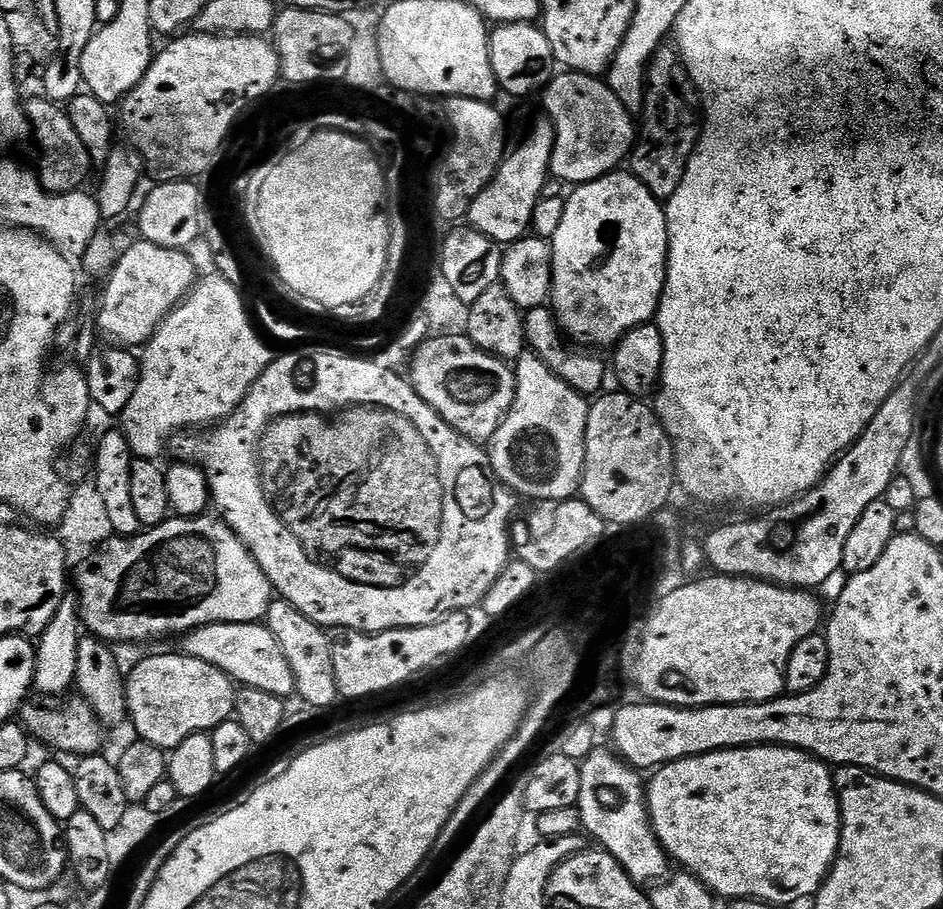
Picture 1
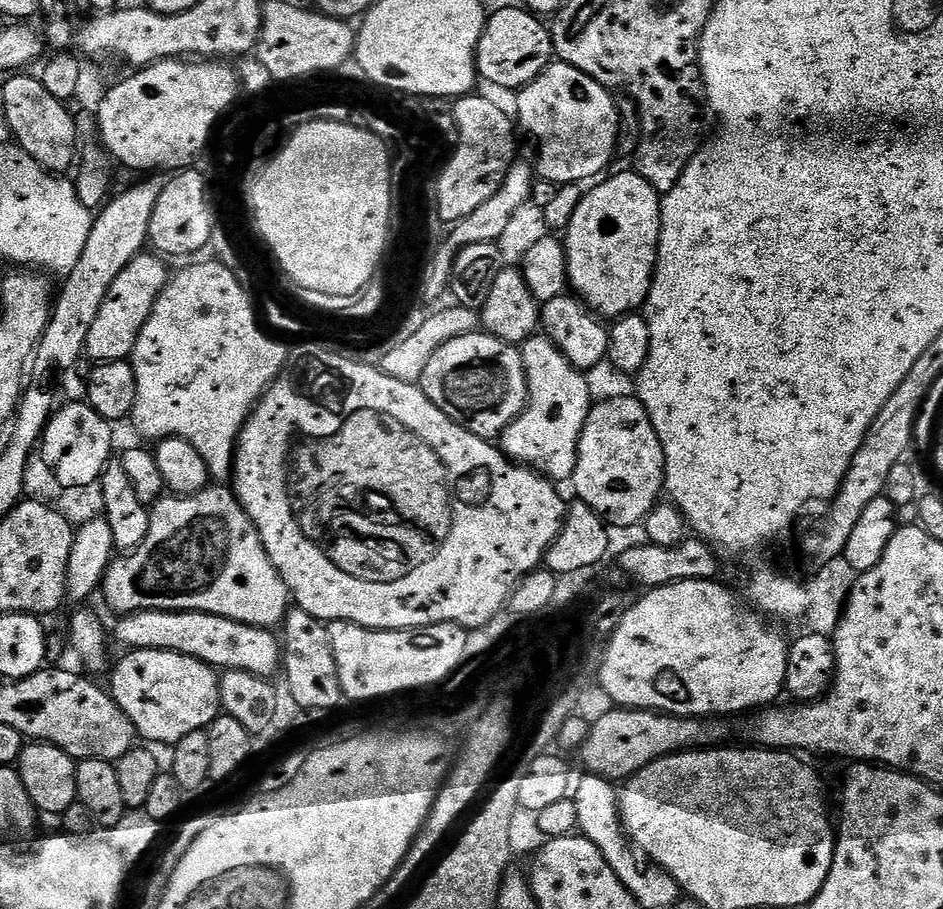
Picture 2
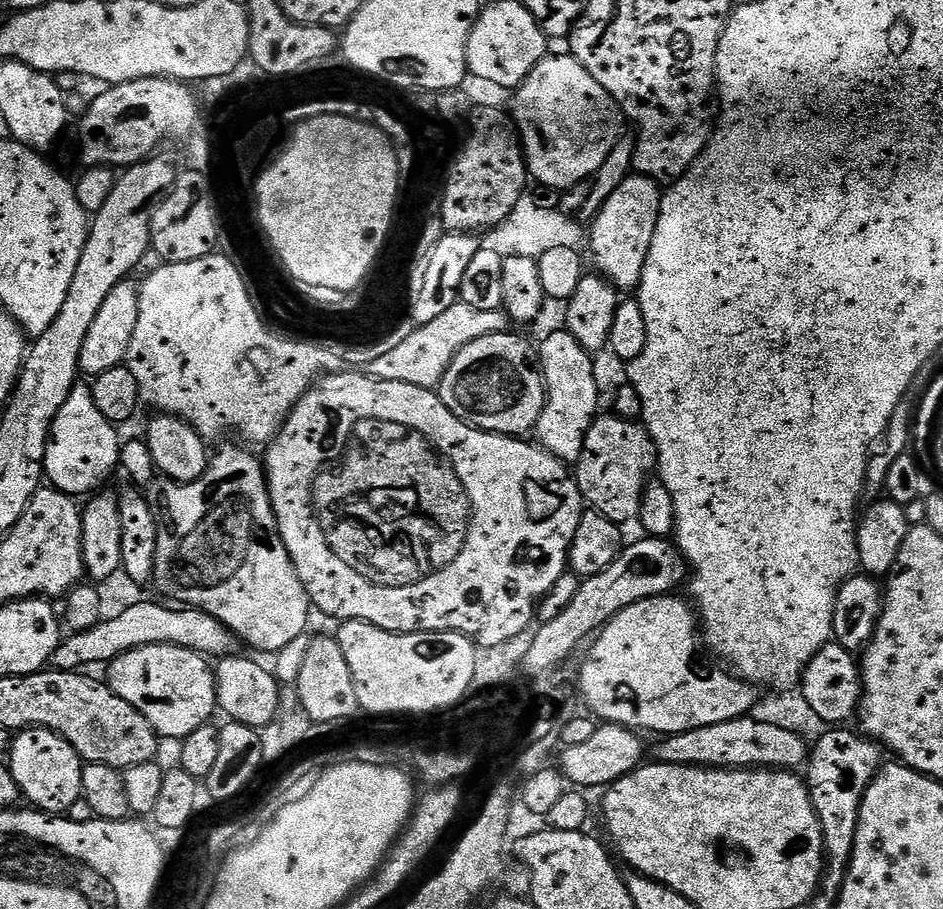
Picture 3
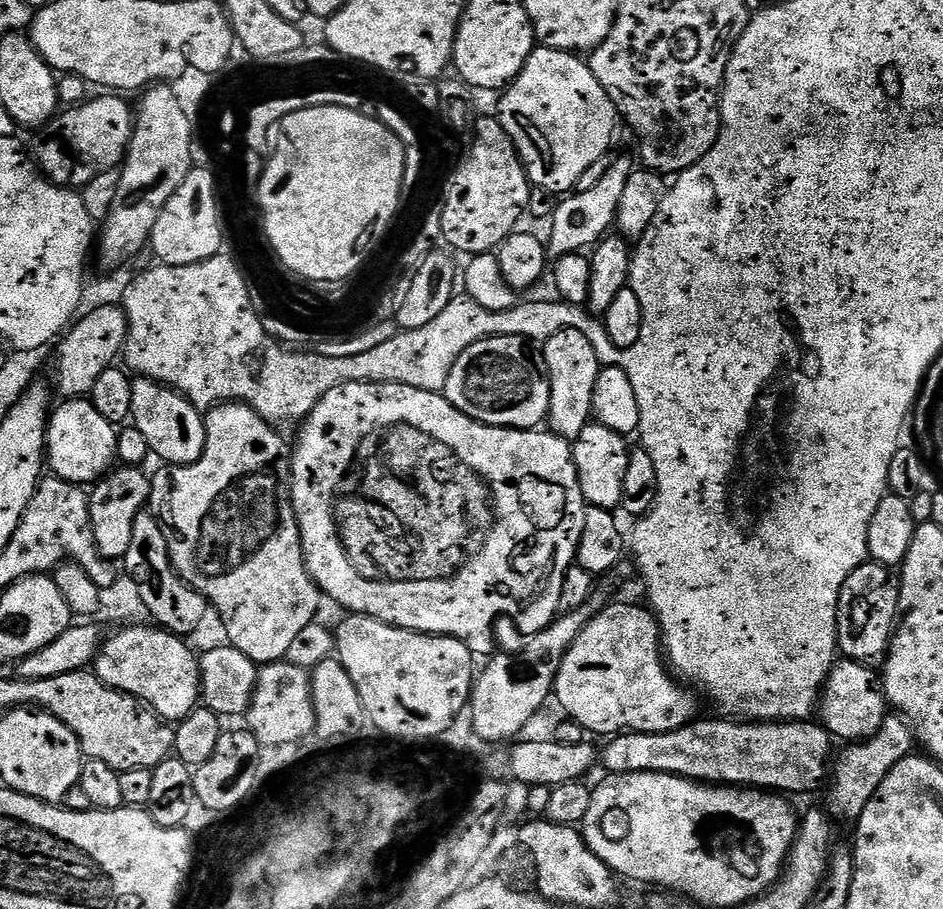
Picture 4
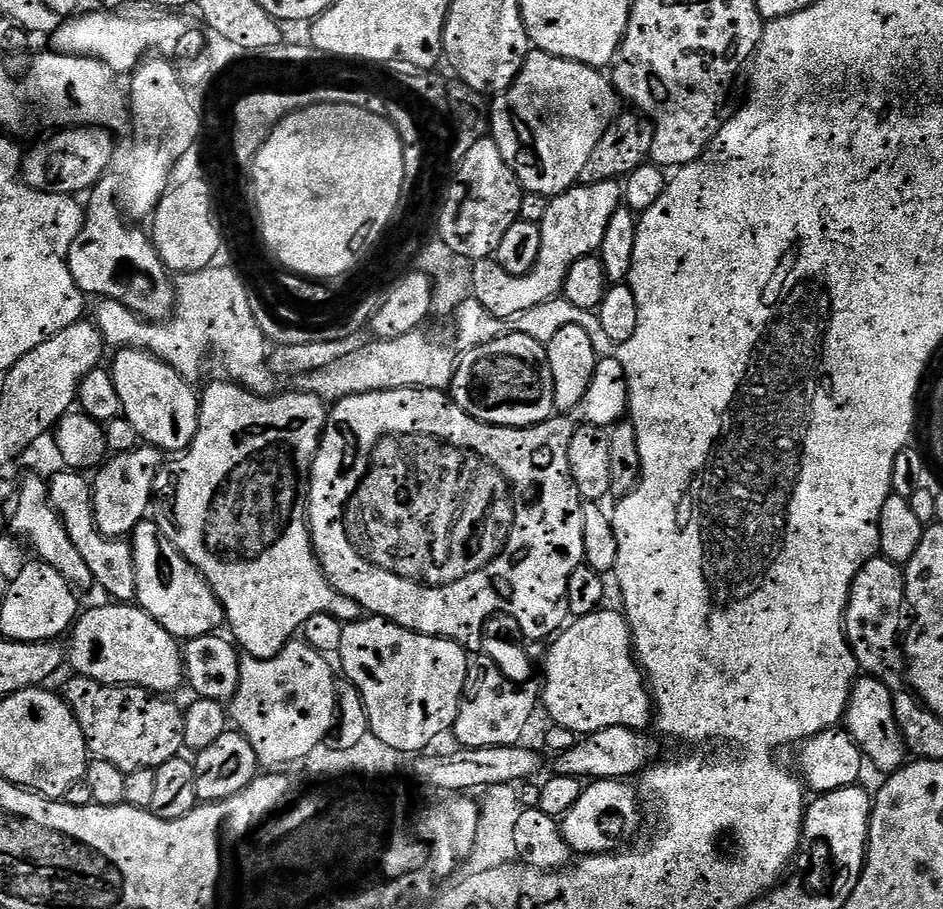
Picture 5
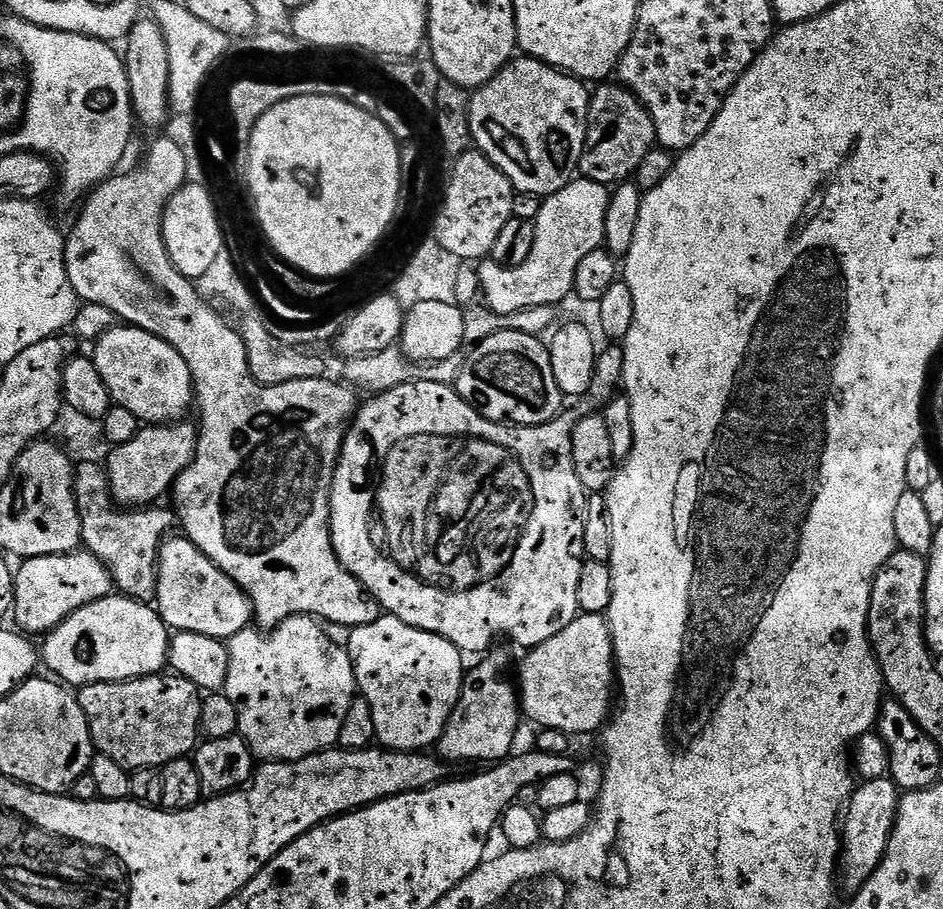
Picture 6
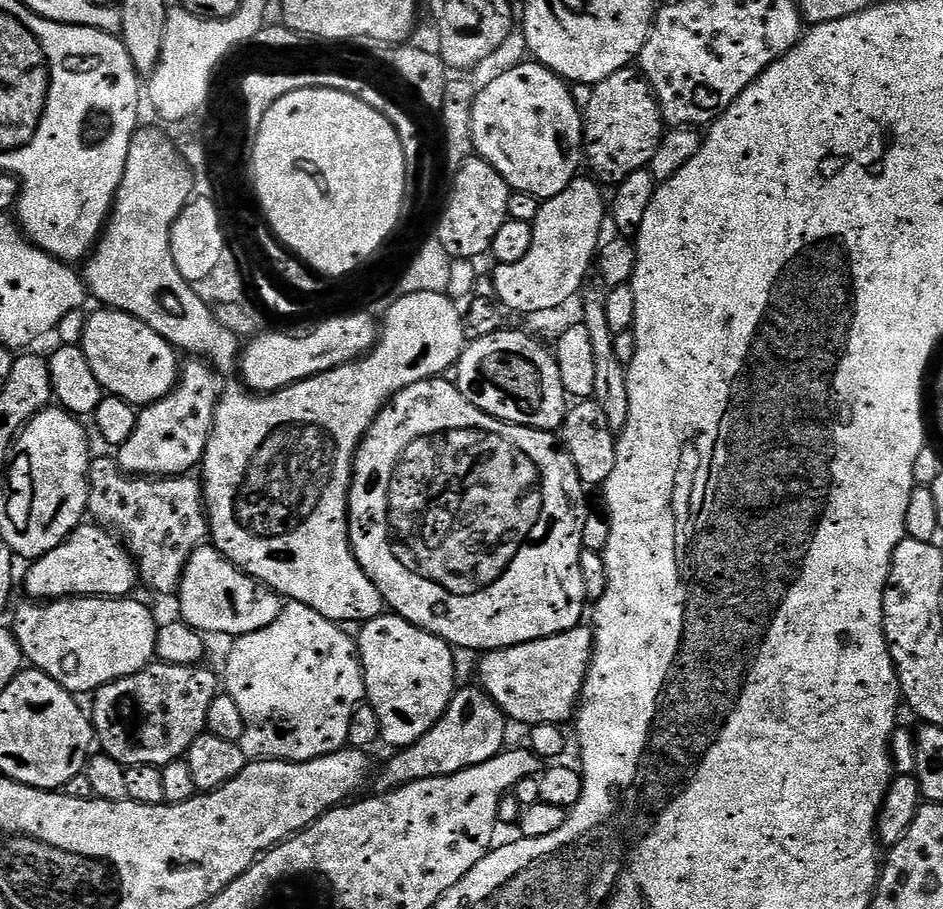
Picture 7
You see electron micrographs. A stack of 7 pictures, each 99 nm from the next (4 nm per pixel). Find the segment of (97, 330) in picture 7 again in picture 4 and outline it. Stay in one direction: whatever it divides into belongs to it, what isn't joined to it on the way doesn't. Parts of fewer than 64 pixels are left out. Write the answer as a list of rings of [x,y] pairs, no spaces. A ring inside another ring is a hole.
[[[136,378],[132,381],[131,423],[142,430],[153,457],[161,456],[165,465],[193,464],[202,458],[206,446],[206,426],[201,409],[195,408],[183,394],[156,380]]]

